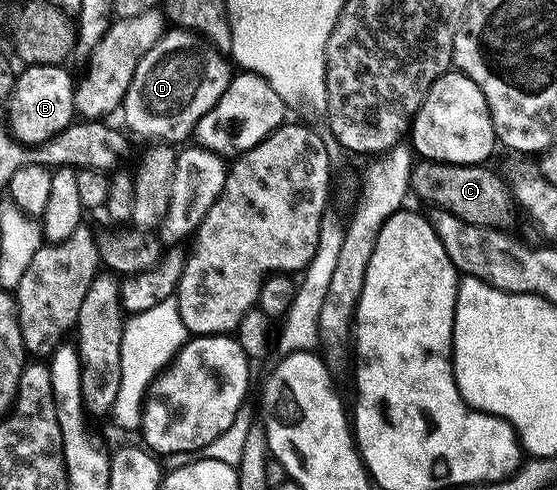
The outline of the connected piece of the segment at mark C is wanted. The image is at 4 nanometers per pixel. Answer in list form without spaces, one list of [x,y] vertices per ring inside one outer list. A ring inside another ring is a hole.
[[[419,160],[410,176],[410,192],[424,204],[435,205],[435,210],[451,213],[464,223],[484,225],[488,219],[494,223],[502,223],[500,221],[506,221],[510,217],[512,198],[503,178],[501,181],[492,170],[486,168],[490,167],[485,164],[453,165]]]

